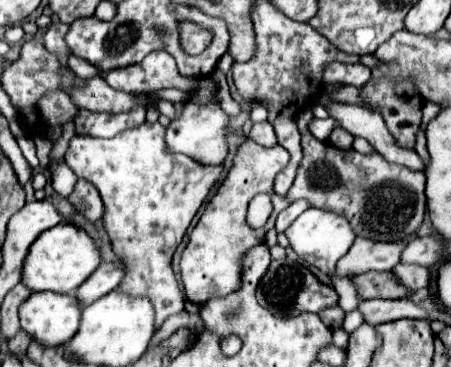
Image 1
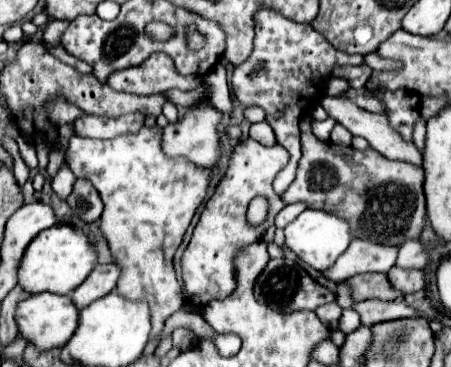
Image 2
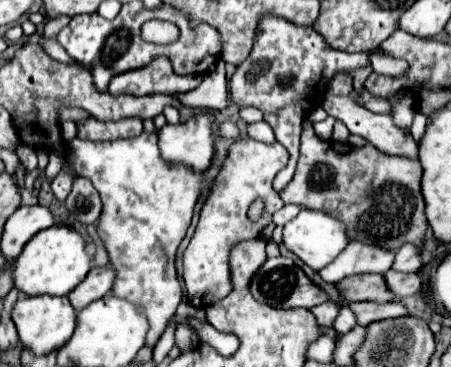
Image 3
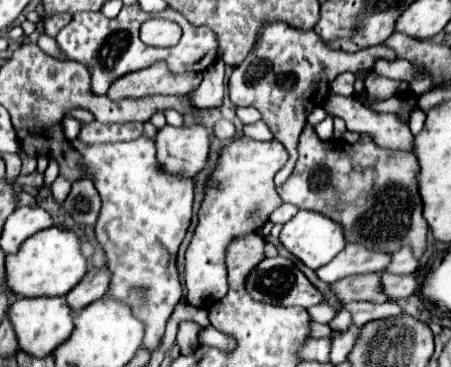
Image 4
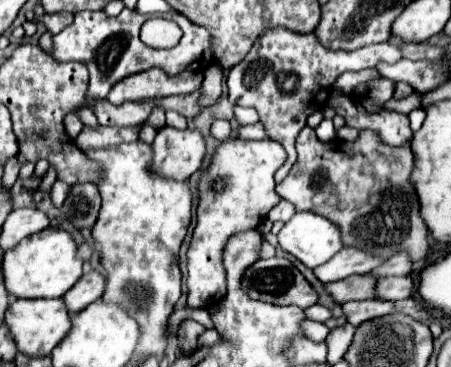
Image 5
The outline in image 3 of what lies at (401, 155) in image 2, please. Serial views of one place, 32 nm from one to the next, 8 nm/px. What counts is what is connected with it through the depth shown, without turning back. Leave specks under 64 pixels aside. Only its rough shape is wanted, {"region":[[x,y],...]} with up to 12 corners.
{"region":[[328,94],[322,108],[386,154],[418,158],[390,114]]}

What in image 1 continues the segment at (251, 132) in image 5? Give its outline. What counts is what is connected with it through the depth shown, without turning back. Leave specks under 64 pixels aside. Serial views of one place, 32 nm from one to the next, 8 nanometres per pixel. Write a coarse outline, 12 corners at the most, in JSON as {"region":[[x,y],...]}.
{"region":[[268,122],[254,124],[250,140],[262,146],[274,146],[272,126]]}

